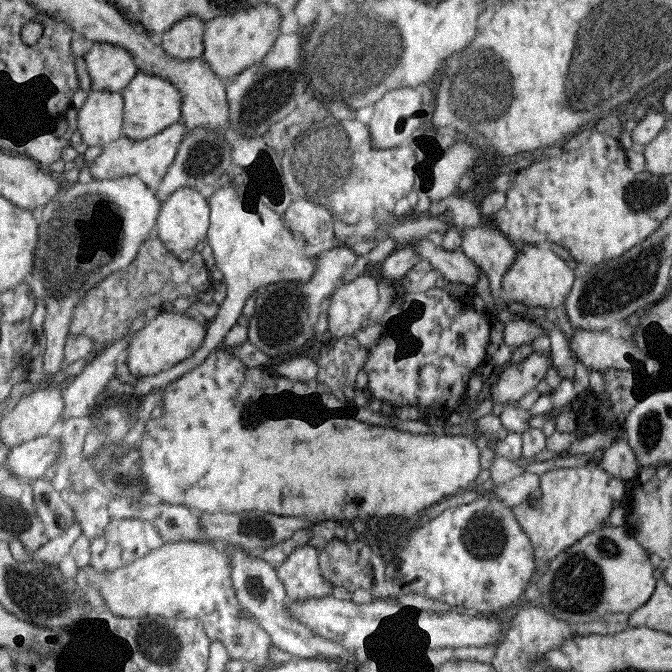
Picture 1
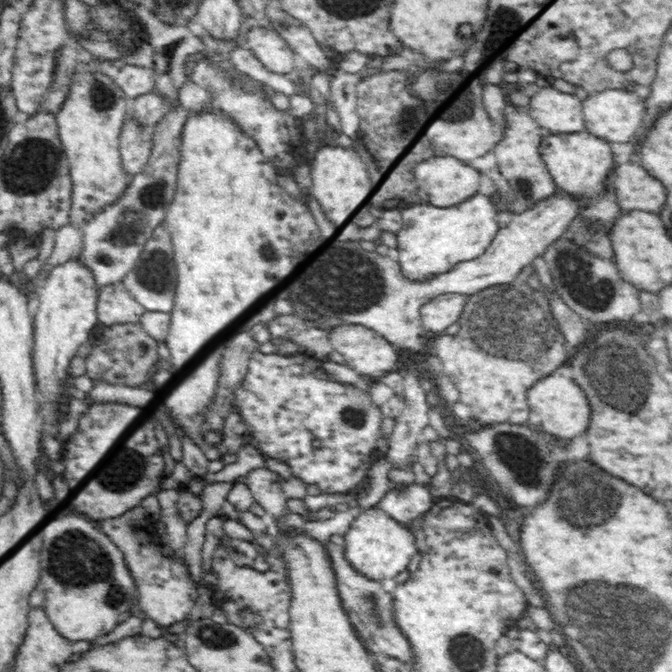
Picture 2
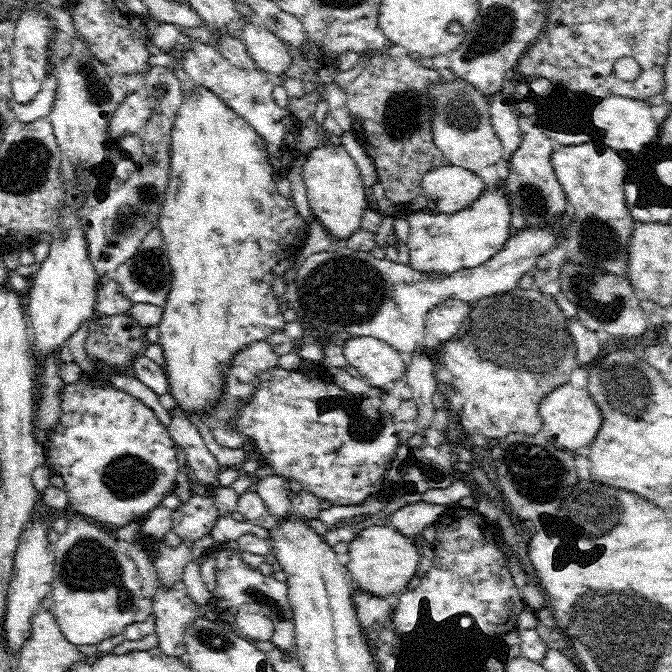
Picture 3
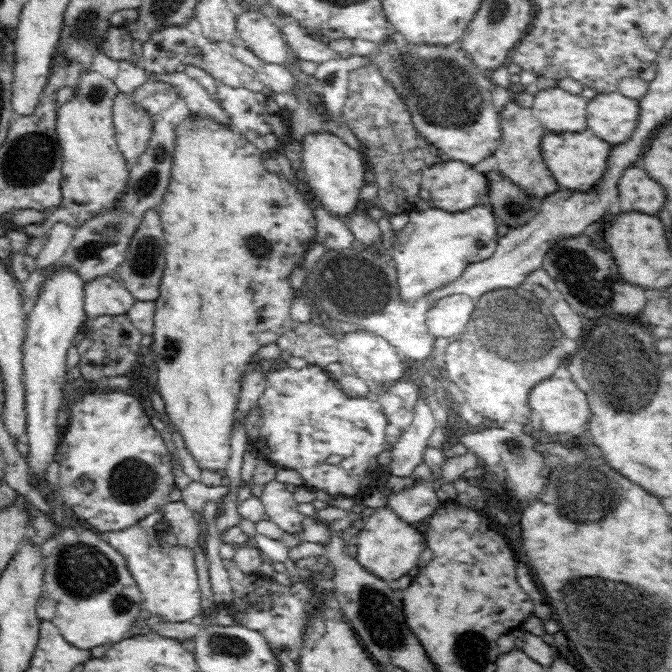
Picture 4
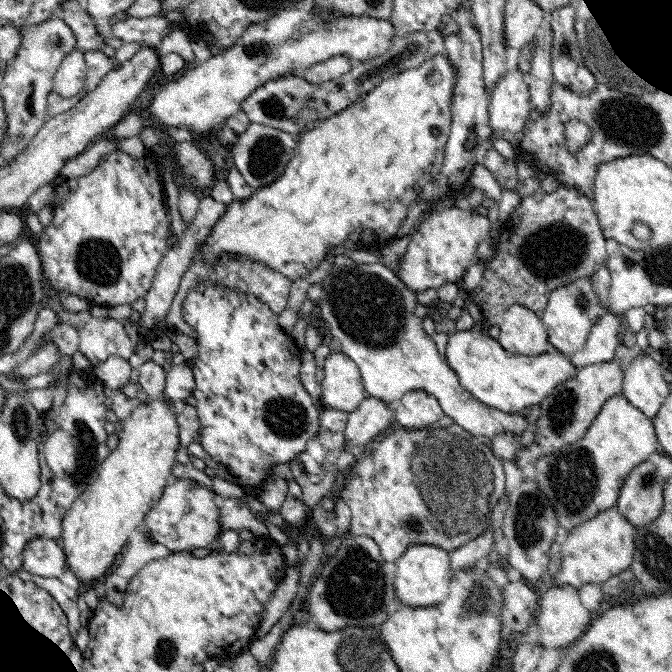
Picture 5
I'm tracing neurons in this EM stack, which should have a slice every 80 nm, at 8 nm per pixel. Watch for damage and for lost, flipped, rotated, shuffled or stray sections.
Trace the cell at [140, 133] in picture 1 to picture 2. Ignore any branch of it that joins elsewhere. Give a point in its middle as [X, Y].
[581, 164]

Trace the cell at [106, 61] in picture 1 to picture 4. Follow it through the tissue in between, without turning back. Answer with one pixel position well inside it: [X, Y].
[612, 116]

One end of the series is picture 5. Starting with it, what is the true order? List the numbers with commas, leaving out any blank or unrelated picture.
5, 3, 2, 4, 1

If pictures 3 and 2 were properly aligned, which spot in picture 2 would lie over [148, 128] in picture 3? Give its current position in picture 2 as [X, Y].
[154, 134]

